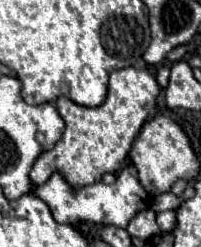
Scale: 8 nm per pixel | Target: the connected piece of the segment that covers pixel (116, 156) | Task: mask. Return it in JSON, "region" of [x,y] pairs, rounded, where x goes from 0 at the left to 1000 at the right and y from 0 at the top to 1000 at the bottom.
{"region":[[[622,271],[552,296],[532,401],[493,433],[413,433],[333,393],[294,393],[284,449],[323,490],[323,538],[274,579],[274,595],[214,611],[184,636],[154,684],[154,733],[174,749],[214,749],[264,700],[294,700],[343,741],[343,757],[403,765],[502,733],[522,700],[582,709],[612,684],[612,652],[642,628],[672,547],[771,441],[781,385],[791,344],[731,279]]]}

